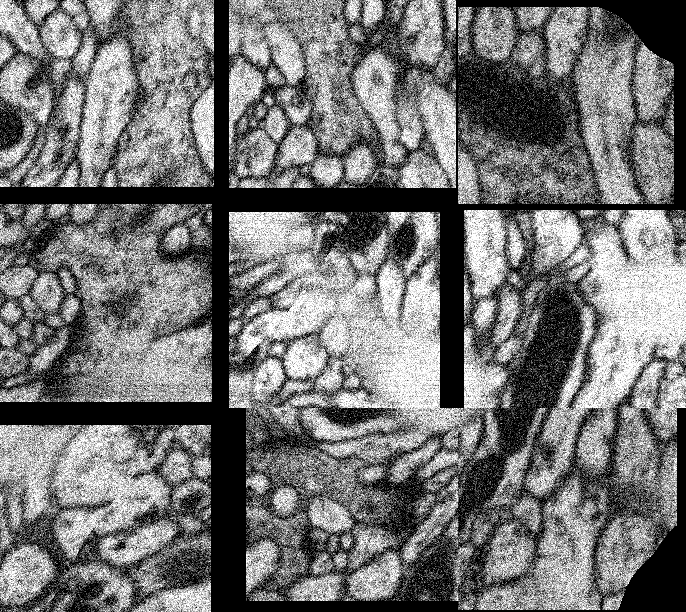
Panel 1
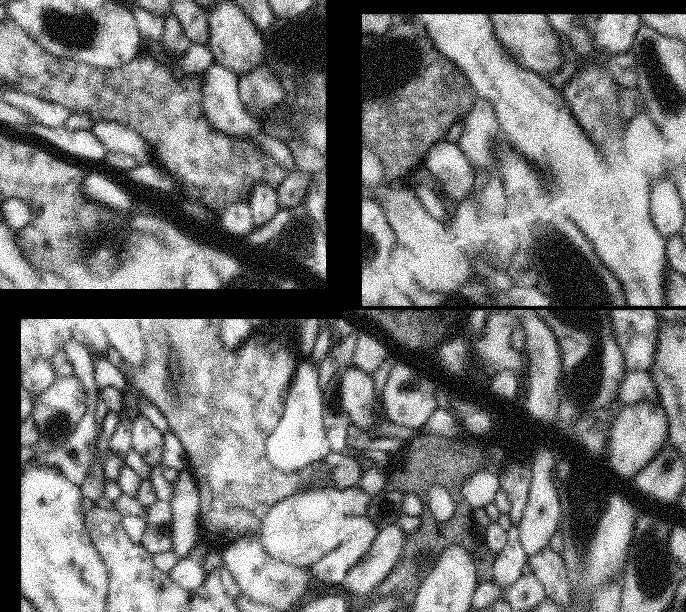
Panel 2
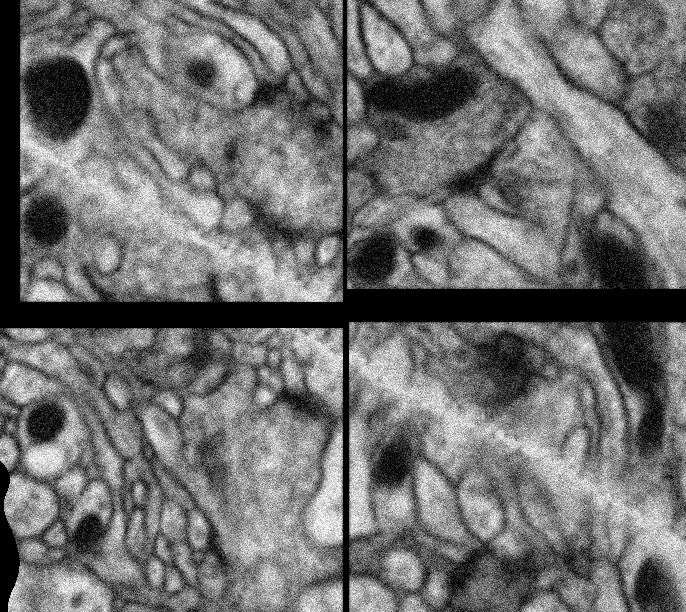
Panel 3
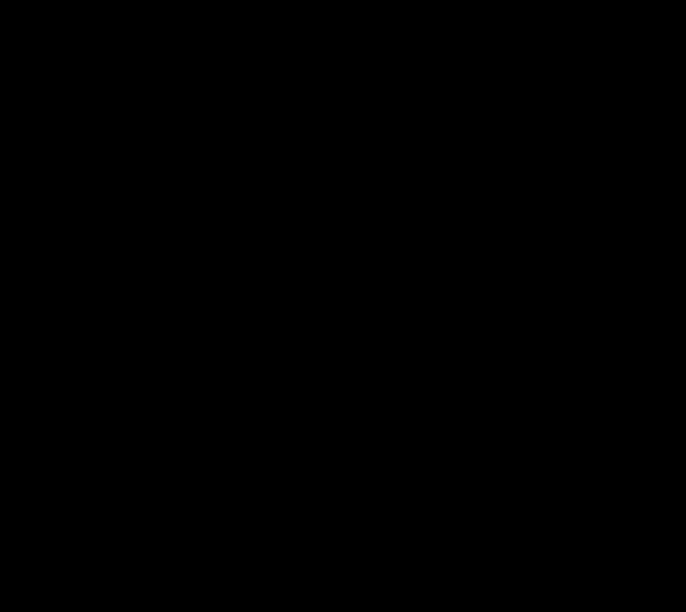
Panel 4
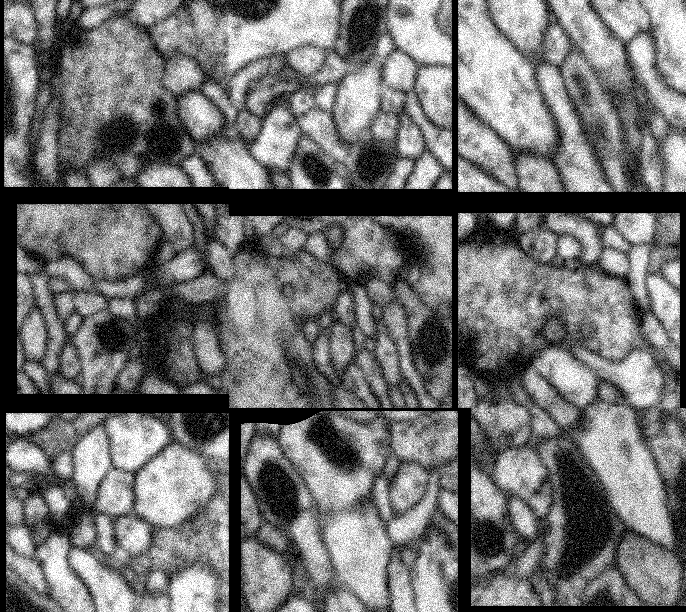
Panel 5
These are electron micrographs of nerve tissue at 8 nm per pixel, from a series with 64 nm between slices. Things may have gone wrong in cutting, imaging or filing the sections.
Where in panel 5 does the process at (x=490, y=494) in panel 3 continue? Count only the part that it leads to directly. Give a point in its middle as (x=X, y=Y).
(x=72, y=595)

